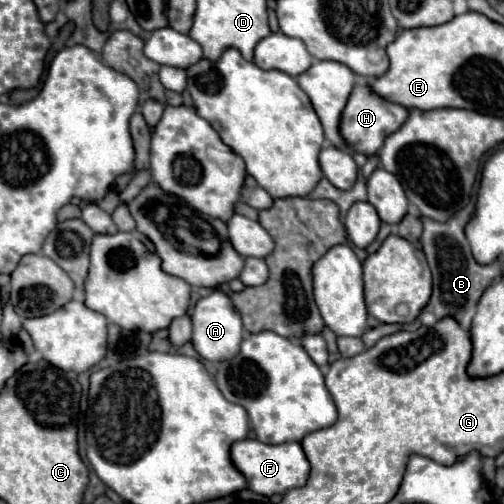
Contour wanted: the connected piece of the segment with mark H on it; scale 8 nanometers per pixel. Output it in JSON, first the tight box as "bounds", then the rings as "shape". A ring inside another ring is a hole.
{"bounds":[340,82,410,156],"shape":[[[360,82],[354,86],[350,94],[350,100],[342,116],[340,130],[352,150],[370,156],[370,154],[376,154],[376,150],[382,146],[386,136],[390,136],[394,130],[398,130],[398,126],[402,126],[402,122],[406,122],[406,114],[410,114],[410,108],[378,96],[370,84]]]}

